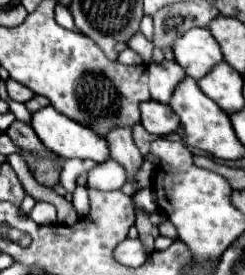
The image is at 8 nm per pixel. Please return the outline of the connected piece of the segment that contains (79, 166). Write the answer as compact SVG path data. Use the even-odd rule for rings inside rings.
M79 158L65 160L65 162L63 162L63 172L61 172L61 186L63 186L67 192L73 192L73 184L75 184L75 180L79 178L79 174L89 172L93 166L95 166L93 160L79 160Z

